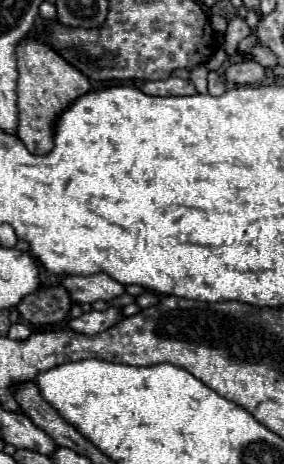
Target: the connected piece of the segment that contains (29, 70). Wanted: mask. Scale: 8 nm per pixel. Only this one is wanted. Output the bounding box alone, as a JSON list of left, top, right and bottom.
[16,37,90,155]

